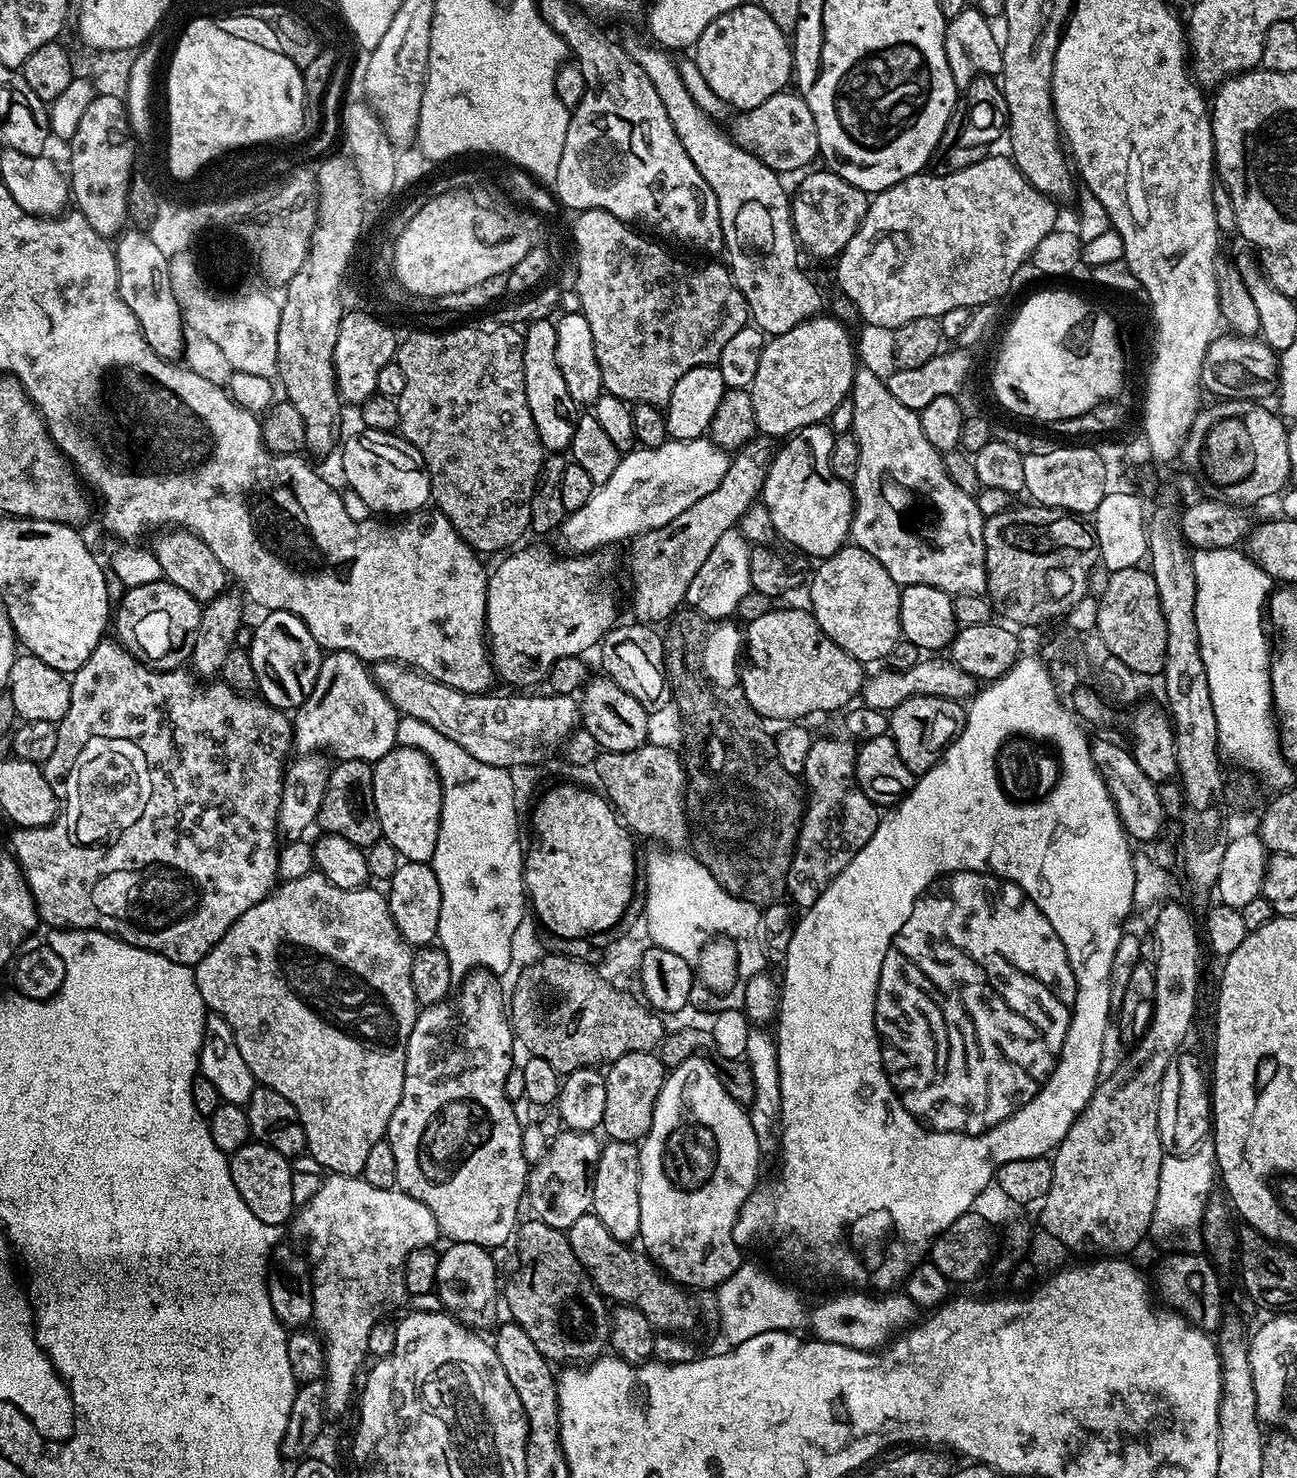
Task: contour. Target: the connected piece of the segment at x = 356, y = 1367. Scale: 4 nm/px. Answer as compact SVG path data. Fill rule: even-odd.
M329 1175L328 1180L324 1180L316 1188L316 1193L305 1202L299 1205L298 1220L300 1216L300 1228L304 1231L304 1236L308 1239L307 1255L311 1257L310 1275L312 1289L312 1320L314 1321L315 1331L318 1333L319 1339L324 1345L324 1374L322 1383L324 1385L324 1411L329 1417L340 1418L347 1413L350 1402L353 1401L354 1393L358 1388L358 1380L356 1384L356 1375L365 1367L364 1355L368 1352L368 1335L372 1332L372 1327L383 1318L387 1312L392 1312L396 1308L396 1299L402 1296L402 1285L404 1282L404 1263L410 1254L410 1250L418 1250L419 1248L430 1248L441 1239L440 1227L438 1222L434 1222L434 1214L430 1214L430 1210L426 1210L426 1206L422 1206L422 1202L418 1202L414 1198L410 1198L406 1193L396 1188L375 1188L370 1186L370 1182L366 1182L360 1176L337 1176Z

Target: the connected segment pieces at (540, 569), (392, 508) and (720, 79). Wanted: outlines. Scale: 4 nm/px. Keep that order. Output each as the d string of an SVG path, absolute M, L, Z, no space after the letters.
M521 547L521 552L513 551L513 556L505 555L500 565L496 569L491 569L490 575L487 577L488 581L488 601L486 602L486 608L484 610L484 626L486 629L486 652L490 657L491 667L494 669L495 675L500 676L508 684L513 684L513 689L516 690L528 690L531 684L547 681L548 671L554 666L554 662L563 660L566 656L578 656L583 657L584 651L587 648L595 649L603 640L610 629L617 623L616 620L616 600L607 592L606 589L600 585L600 575L603 574L604 568L600 565L599 555L596 554L572 554L567 558L568 560L555 560L552 556L547 556L544 552L539 552L536 548L524 548Z
M392 434L352 436L340 452L340 468L352 492L372 512L385 512L388 518L403 518L419 512L432 499L432 484L419 459L407 456Z
M746 2L710 22L706 30L696 39L694 61L697 70L710 90L726 102L733 110L749 112L754 106L762 106L766 98L785 91L793 79L792 46L789 37L778 26L774 26L770 16L756 2Z

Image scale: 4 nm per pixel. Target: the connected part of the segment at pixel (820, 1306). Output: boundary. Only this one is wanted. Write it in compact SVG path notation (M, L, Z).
M868 1290L844 1291L848 1292L828 1296L809 1310L808 1324L812 1327L811 1335L815 1339L833 1340L842 1346L870 1352L887 1345L893 1333L913 1323L912 1315L918 1312L915 1302L900 1290L888 1290L883 1294L873 1294Z

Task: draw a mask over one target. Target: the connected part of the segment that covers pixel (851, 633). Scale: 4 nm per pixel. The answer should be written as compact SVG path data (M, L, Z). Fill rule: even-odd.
M845 546L819 561L808 584L808 600L818 626L842 650L861 662L883 661L890 654L900 634L901 585L886 574L882 562L866 550Z

